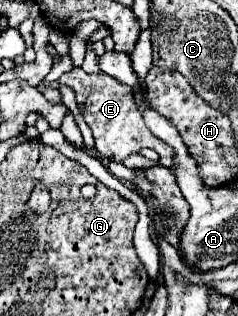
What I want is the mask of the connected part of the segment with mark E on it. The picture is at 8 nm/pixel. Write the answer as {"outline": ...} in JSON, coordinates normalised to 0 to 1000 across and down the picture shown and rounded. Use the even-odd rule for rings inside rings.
{"outline":[[[307,215],[298,228],[265,234],[248,247],[256,266],[282,266],[315,285],[324,297],[324,329],[332,348],[357,367],[366,399],[391,411],[391,437],[399,437],[399,468],[424,494],[517,513],[542,487],[584,481],[592,468],[634,468],[668,487],[668,519],[718,532],[727,525],[727,468],[710,468],[693,449],[676,449],[668,437],[651,437],[626,405],[609,399],[559,291],[534,266],[508,266],[500,253],[450,241],[450,234],[366,234],[340,215]]]}

